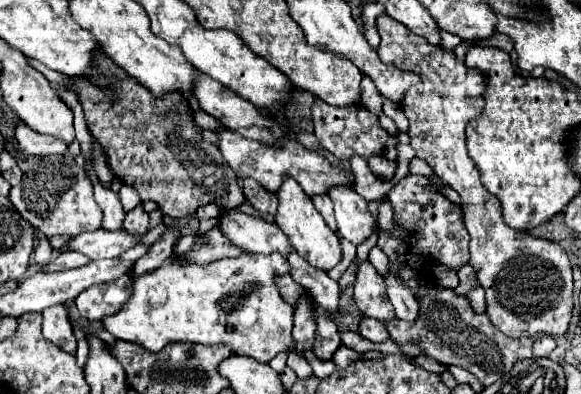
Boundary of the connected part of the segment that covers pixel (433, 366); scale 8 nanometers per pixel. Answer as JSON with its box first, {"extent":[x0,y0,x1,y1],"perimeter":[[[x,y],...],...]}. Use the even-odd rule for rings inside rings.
{"extent":[415,356,447,374],"perimeter":[[[419,356],[419,358],[415,358],[415,362],[417,362],[421,368],[429,370],[429,372],[437,372],[437,374],[441,374],[441,372],[447,370],[441,362],[437,362],[437,360],[433,360],[433,358],[427,358],[427,356]]]}

